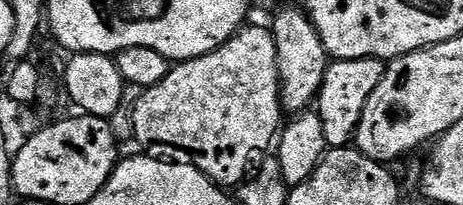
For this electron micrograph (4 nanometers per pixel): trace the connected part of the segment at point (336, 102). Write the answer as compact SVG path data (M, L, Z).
M338 59L330 62L315 100L317 116L319 121L323 121L327 148L348 147L354 142L367 97L375 93L375 85L379 85L385 69L386 64L379 59Z

